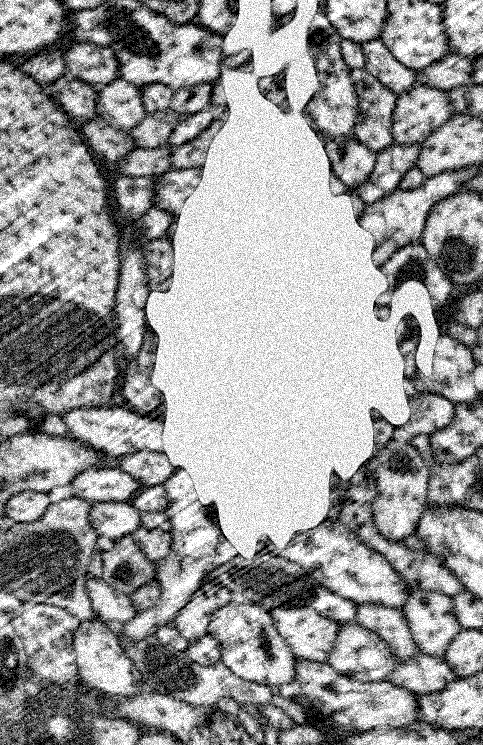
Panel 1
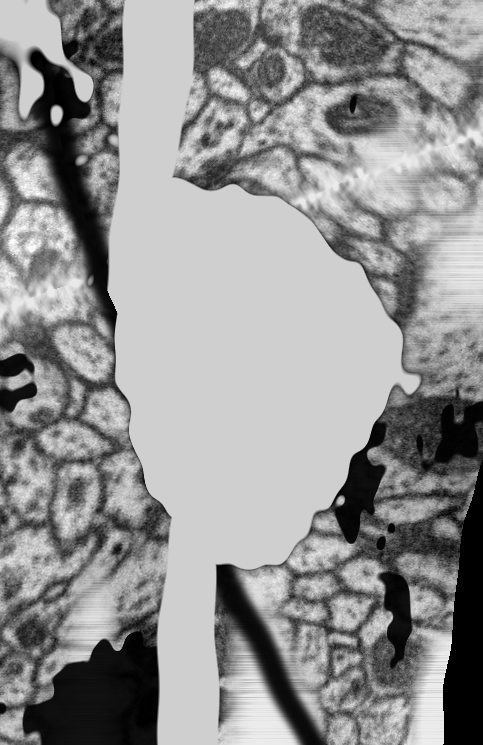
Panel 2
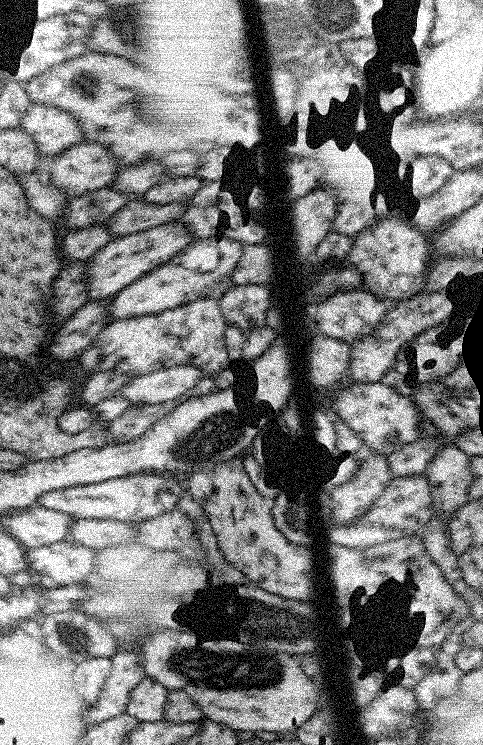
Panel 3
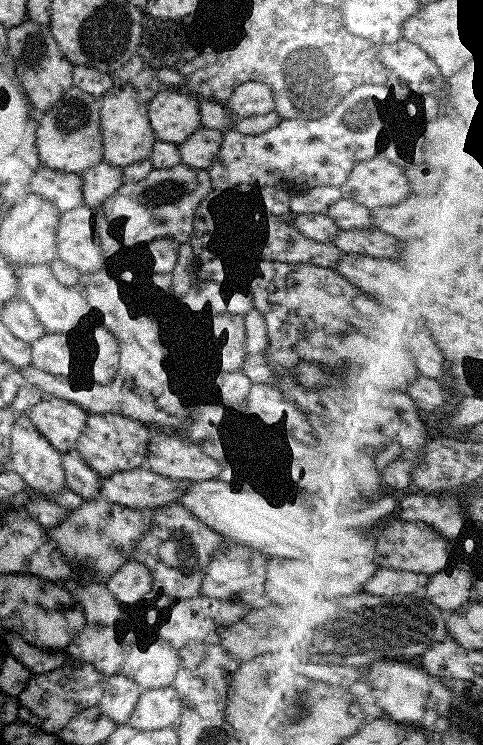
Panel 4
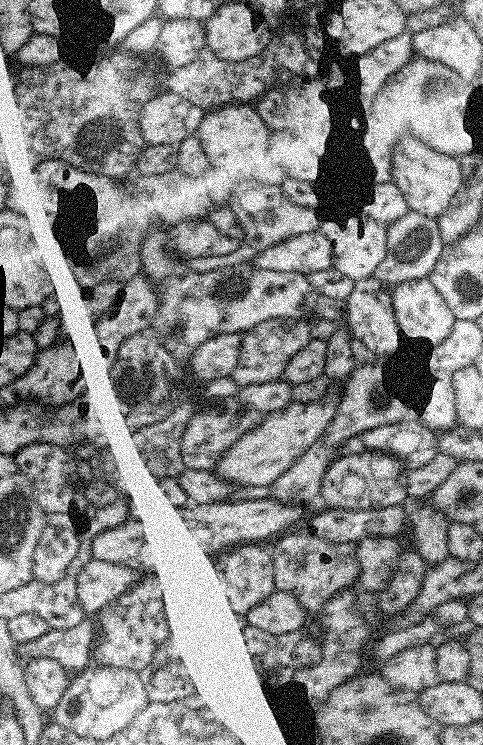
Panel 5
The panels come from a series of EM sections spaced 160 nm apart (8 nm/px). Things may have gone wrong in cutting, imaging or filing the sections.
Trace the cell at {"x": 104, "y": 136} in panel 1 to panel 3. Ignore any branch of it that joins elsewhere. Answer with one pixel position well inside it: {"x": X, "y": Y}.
{"x": 43, "y": 197}

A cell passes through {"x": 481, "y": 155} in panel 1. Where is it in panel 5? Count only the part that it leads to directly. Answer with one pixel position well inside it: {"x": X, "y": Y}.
{"x": 357, "y": 244}

